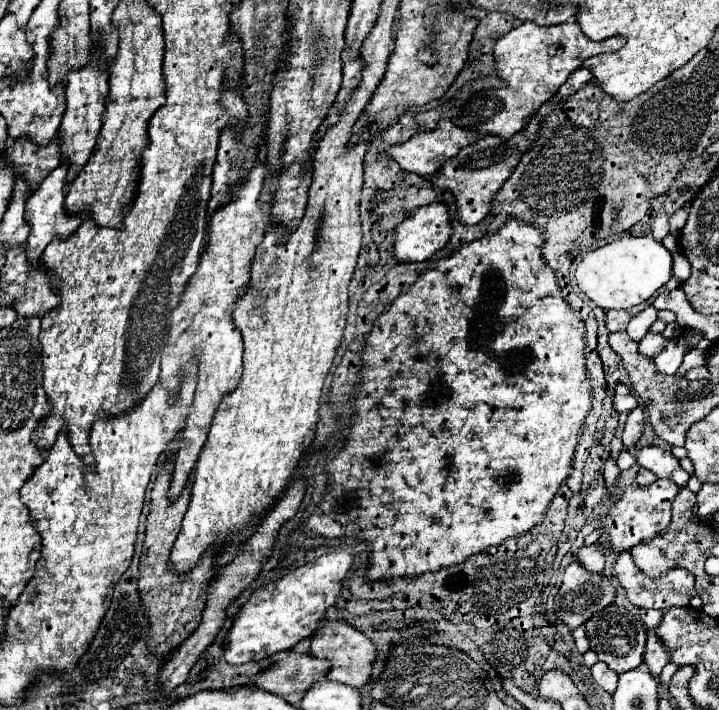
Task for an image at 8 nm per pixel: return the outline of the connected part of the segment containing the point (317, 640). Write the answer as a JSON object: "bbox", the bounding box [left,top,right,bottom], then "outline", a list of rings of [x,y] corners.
{"bbox":[310,619,376,687],"outline":[[[324,619],[322,625],[318,627],[318,631],[314,631],[314,635],[310,637],[310,653],[314,657],[328,659],[332,663],[330,671],[326,673],[326,679],[338,681],[338,683],[344,683],[350,687],[362,687],[362,685],[366,685],[366,681],[370,677],[370,665],[376,657],[376,647],[362,631],[348,625],[346,621]]]}

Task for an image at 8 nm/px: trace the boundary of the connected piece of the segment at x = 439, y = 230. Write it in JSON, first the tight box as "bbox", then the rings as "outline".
{"bbox":[394,203,450,263],"outline":[[[432,203],[412,211],[394,229],[394,257],[400,263],[426,261],[450,239],[446,205]]]}

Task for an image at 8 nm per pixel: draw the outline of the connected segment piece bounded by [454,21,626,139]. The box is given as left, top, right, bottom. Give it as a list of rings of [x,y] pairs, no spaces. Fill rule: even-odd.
[[[530,21],[520,23],[494,43],[492,55],[496,61],[496,73],[500,79],[506,81],[506,87],[480,91],[470,97],[454,123],[480,135],[498,135],[502,139],[510,139],[526,125],[528,117],[534,115],[538,107],[560,89],[560,85],[568,79],[572,71],[582,65],[584,59],[600,53],[618,51],[624,43],[624,37],[610,37],[598,43],[590,41],[584,37],[580,25],[574,21],[552,27],[540,27]]]

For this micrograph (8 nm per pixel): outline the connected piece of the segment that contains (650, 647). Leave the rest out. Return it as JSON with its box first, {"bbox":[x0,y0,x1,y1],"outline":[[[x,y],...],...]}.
{"bbox":[642,631,670,677],"outline":[[[648,631],[646,651],[644,651],[644,663],[642,663],[644,669],[650,671],[654,677],[658,677],[668,659],[670,659],[670,655],[666,653],[664,645],[660,643],[660,639],[654,635],[654,631]]]}

